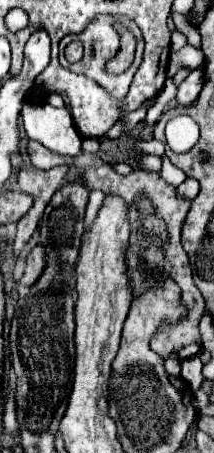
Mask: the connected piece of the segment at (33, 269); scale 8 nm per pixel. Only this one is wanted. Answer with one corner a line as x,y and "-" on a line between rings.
37,245
29,255
27,255
27,265
25,265
25,273
21,277
21,283
25,285
33,285
39,275
43,273
45,269
45,251
41,245

